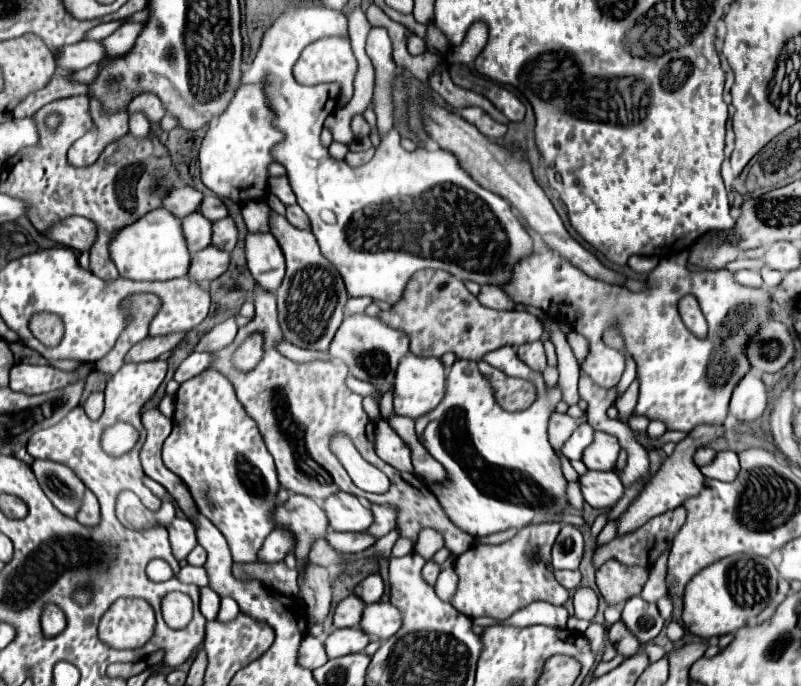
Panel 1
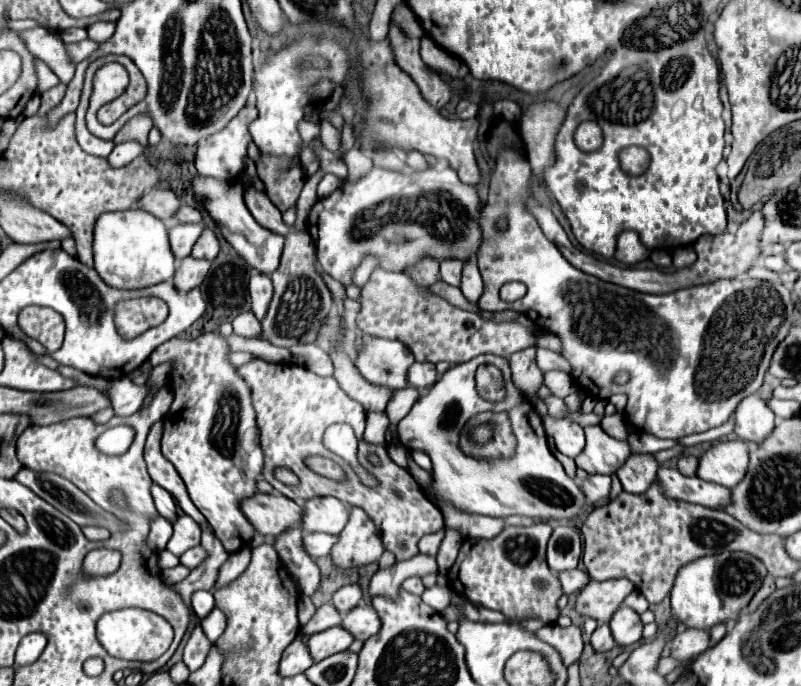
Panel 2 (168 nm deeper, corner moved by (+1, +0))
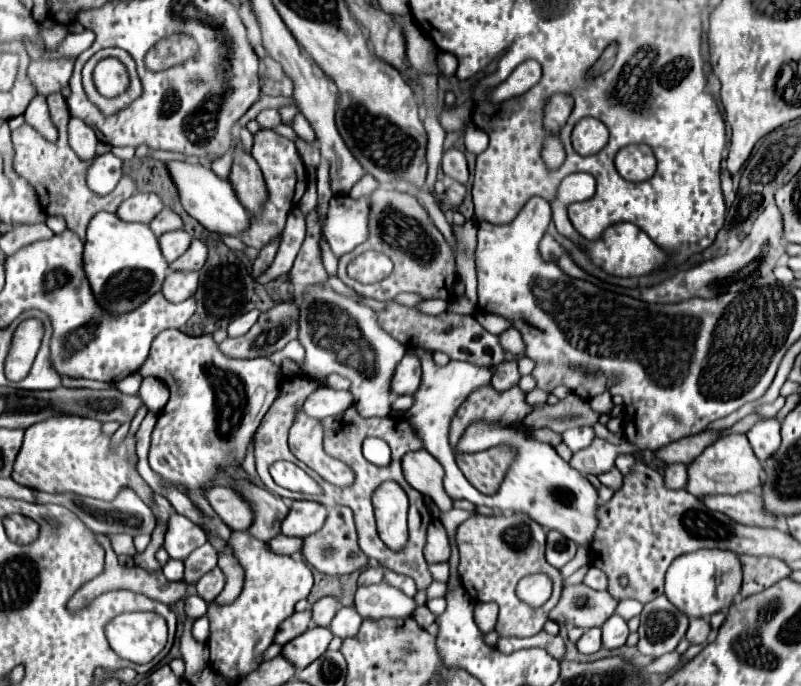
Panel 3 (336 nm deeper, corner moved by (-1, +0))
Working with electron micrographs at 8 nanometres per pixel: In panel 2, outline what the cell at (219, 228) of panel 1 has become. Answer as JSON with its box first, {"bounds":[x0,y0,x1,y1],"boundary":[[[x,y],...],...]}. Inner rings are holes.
{"bounds":[192,230,220,260],"boundary":[[[204,230],[200,234],[200,240],[196,240],[196,248],[192,248],[192,256],[204,258],[204,260],[214,260],[218,250],[220,250],[220,244],[218,244],[216,234],[212,230]]]}

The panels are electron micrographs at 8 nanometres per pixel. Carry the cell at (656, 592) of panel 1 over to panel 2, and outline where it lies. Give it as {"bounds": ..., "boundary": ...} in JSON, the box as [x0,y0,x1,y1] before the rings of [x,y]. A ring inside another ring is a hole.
{"bounds":[624,590,648,614],"boundary":[[[634,590],[634,592],[624,600],[624,606],[632,608],[632,610],[638,612],[638,614],[642,614],[642,612],[648,610],[648,602],[642,598],[642,594],[640,594],[638,590]]]}

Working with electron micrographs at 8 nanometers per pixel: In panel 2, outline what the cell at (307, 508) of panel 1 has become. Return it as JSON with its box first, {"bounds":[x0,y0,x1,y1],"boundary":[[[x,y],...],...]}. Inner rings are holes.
{"bounds":[240,492,302,536],"boundary":[[[256,492],[256,496],[250,496],[250,500],[242,500],[240,510],[246,512],[244,516],[248,516],[248,522],[262,536],[278,536],[288,526],[300,526],[300,518],[302,518],[302,506],[292,502],[290,498],[286,498],[282,494],[262,494],[262,492]]]}

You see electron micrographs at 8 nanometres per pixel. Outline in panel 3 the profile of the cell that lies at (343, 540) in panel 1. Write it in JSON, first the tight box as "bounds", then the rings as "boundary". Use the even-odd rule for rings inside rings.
{"bounds":[270,536,304,556],"boundary":[[[280,536],[278,540],[272,540],[270,542],[270,548],[278,554],[288,554],[288,556],[294,556],[294,554],[300,554],[302,552],[302,546],[304,546],[304,540],[302,538],[292,538],[292,536]]]}

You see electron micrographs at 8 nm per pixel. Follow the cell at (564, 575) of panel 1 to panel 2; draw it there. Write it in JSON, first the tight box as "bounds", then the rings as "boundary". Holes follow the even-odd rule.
{"bounds":[558,568,592,594],"boundary":[[[574,568],[574,570],[566,570],[566,572],[560,572],[558,574],[560,582],[562,582],[562,588],[566,594],[574,594],[578,590],[582,590],[588,582],[592,582],[592,578],[586,574],[586,570],[582,568]]]}

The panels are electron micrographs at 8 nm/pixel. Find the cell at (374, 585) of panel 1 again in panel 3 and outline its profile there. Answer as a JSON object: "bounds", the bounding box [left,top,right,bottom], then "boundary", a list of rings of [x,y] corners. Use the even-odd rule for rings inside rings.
{"bounds":[312,596,340,626],"boundary":[[[326,596],[322,600],[318,600],[314,606],[312,606],[312,612],[314,612],[314,622],[318,626],[328,626],[330,620],[336,616],[340,608],[340,598],[336,596]]]}

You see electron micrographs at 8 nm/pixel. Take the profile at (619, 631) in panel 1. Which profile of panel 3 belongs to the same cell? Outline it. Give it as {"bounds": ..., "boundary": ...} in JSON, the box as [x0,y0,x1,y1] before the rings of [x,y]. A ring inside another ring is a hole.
{"bounds":[576,628,602,654],"boundary":[[[600,628],[586,630],[576,646],[578,646],[578,650],[582,654],[594,654],[594,652],[598,652],[602,648],[602,630]]]}

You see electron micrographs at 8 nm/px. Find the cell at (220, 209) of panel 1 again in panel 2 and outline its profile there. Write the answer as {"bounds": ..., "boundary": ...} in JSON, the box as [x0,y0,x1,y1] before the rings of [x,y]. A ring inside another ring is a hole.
{"bounds":[172,204,202,224],"boundary":[[[182,204],[182,206],[180,206],[180,212],[176,212],[176,216],[172,216],[172,218],[174,218],[174,220],[178,220],[178,222],[182,222],[182,224],[202,222],[200,212],[198,212],[196,208],[192,208],[192,206],[186,206],[186,204]]]}

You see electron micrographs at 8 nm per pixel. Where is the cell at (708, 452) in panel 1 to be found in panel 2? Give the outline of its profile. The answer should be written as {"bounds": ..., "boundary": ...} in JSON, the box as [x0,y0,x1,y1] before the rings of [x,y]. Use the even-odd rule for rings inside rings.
{"bounds":[676,456,698,476],"boundary":[[[680,456],[676,468],[680,472],[684,472],[684,476],[694,476],[698,470],[698,458],[696,456]]]}

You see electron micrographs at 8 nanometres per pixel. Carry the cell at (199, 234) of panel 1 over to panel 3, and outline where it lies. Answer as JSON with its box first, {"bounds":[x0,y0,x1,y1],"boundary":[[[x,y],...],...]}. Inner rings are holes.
{"bounds":[160,230,192,262],"boundary":[[[172,230],[160,236],[160,248],[168,262],[174,262],[176,258],[180,258],[188,250],[190,242],[192,242],[192,236],[186,230]]]}

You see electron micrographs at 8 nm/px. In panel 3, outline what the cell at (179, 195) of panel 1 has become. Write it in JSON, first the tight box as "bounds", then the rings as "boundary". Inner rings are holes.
{"bounds":[118,194,164,222],"boundary":[[[134,194],[130,196],[130,200],[122,202],[120,208],[118,208],[118,216],[126,222],[152,222],[152,218],[164,210],[164,202],[158,194]]]}

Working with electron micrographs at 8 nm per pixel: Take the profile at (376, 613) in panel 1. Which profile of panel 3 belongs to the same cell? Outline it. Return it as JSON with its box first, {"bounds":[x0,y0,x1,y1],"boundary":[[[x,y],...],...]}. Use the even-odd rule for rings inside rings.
{"bounds":[330,608,362,638],"boundary":[[[340,608],[338,614],[334,616],[332,624],[330,624],[330,630],[334,632],[334,636],[340,636],[340,638],[352,638],[358,634],[362,626],[362,616],[354,610],[354,608]]]}

